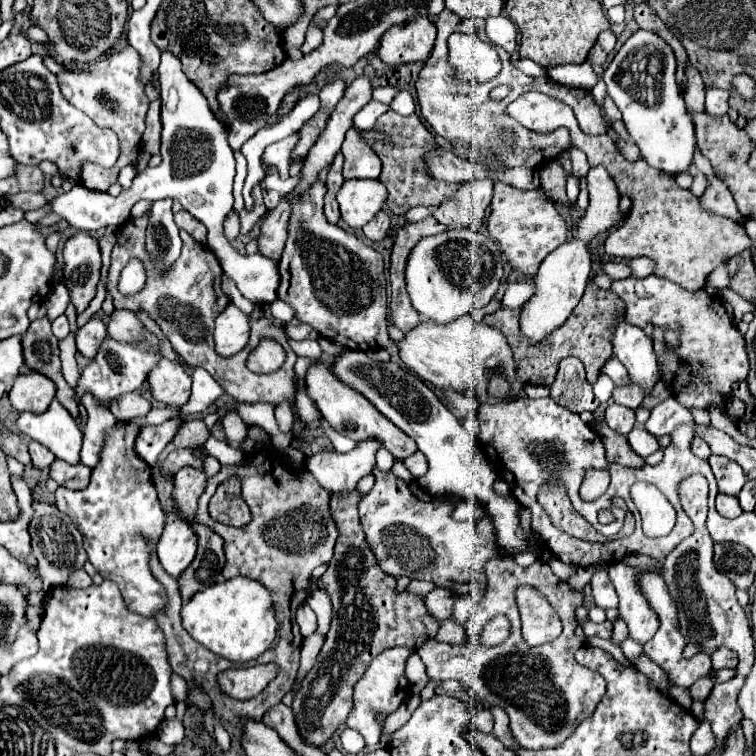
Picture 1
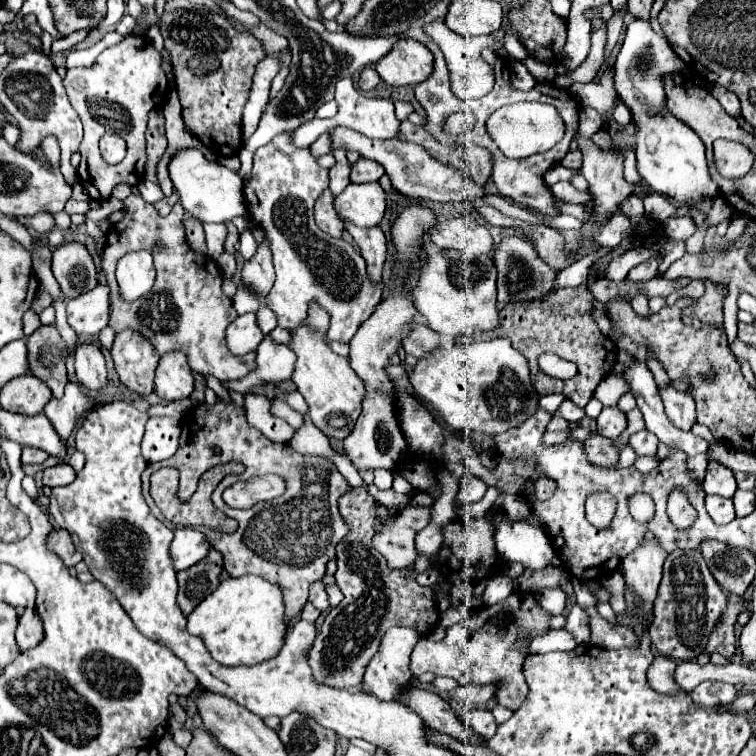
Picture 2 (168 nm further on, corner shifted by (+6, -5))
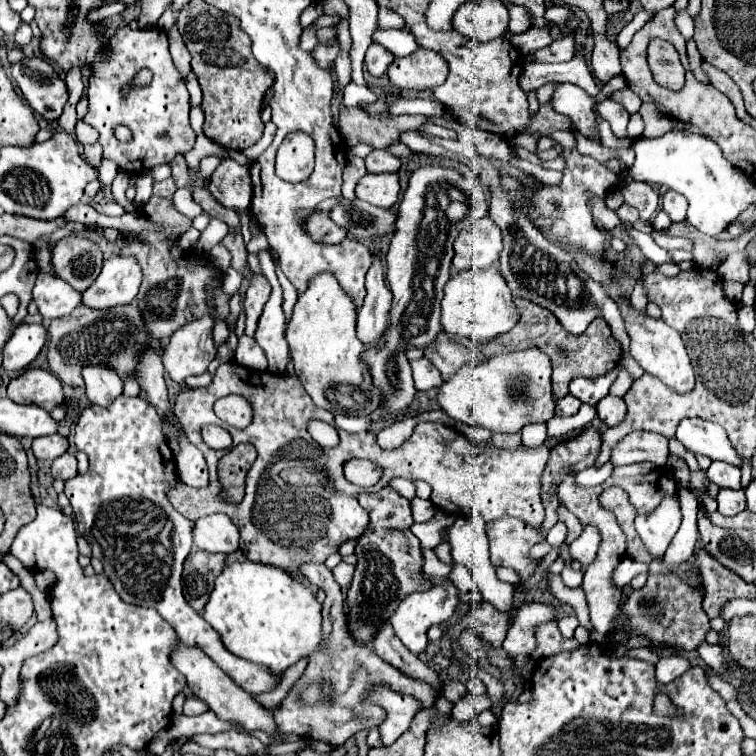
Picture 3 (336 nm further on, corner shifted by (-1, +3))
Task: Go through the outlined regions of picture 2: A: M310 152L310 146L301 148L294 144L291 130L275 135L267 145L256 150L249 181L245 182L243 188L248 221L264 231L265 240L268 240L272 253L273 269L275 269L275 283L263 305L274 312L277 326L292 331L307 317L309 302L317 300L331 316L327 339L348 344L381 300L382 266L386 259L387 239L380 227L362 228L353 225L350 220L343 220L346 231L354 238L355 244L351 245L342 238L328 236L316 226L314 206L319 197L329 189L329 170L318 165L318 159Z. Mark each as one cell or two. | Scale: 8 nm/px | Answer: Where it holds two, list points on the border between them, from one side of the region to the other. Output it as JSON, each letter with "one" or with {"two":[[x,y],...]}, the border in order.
{"A":{"two":[[353,245],[364,260],[364,268],[368,278],[373,283],[381,283]]}}

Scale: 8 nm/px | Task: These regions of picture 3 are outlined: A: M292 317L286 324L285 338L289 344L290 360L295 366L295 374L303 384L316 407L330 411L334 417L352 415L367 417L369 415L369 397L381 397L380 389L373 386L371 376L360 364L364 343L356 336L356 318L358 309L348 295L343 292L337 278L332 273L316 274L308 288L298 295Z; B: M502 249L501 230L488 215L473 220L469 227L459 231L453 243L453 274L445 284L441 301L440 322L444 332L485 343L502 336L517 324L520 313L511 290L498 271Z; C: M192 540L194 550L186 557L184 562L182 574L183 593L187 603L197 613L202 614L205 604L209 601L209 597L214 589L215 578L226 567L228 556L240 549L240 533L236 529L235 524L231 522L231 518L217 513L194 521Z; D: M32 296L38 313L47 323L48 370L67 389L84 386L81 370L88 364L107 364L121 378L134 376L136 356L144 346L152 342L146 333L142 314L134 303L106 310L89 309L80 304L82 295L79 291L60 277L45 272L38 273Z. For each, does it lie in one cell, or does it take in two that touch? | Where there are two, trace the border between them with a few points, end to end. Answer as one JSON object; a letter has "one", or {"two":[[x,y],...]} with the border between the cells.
{"A":"one","B":{"two":[[497,268],[491,265],[482,269],[465,268],[453,273]]},"C":{"two":[[194,548],[213,553],[223,552],[228,555]]},"D":{"two":[[80,304],[68,314],[52,318],[47,323]]}}

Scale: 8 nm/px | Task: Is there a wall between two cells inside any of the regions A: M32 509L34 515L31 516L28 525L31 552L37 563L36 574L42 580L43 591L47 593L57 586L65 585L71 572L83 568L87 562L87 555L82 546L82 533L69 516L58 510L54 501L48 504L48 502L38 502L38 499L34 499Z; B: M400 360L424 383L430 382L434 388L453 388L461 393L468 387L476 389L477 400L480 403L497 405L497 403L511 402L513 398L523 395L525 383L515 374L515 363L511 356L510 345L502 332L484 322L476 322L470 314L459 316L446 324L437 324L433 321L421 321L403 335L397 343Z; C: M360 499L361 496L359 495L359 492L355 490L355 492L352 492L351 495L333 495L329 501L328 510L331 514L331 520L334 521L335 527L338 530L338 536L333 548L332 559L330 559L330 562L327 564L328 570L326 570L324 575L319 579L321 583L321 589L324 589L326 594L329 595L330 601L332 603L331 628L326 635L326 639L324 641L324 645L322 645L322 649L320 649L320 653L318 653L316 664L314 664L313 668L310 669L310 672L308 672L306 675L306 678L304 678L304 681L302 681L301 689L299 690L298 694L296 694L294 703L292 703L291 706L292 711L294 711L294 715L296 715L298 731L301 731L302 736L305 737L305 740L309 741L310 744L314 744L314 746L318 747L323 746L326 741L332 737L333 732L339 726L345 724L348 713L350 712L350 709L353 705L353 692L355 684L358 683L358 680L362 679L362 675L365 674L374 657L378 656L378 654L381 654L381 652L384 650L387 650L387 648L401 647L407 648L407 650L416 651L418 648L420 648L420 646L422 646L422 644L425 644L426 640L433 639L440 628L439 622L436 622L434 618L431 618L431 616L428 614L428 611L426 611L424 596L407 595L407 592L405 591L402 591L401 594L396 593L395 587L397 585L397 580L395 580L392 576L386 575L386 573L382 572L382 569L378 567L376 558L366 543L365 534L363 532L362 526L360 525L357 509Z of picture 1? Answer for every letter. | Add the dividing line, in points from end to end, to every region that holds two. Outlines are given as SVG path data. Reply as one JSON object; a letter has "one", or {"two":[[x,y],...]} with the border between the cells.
{"A":"one","B":"one","C":"one"}

